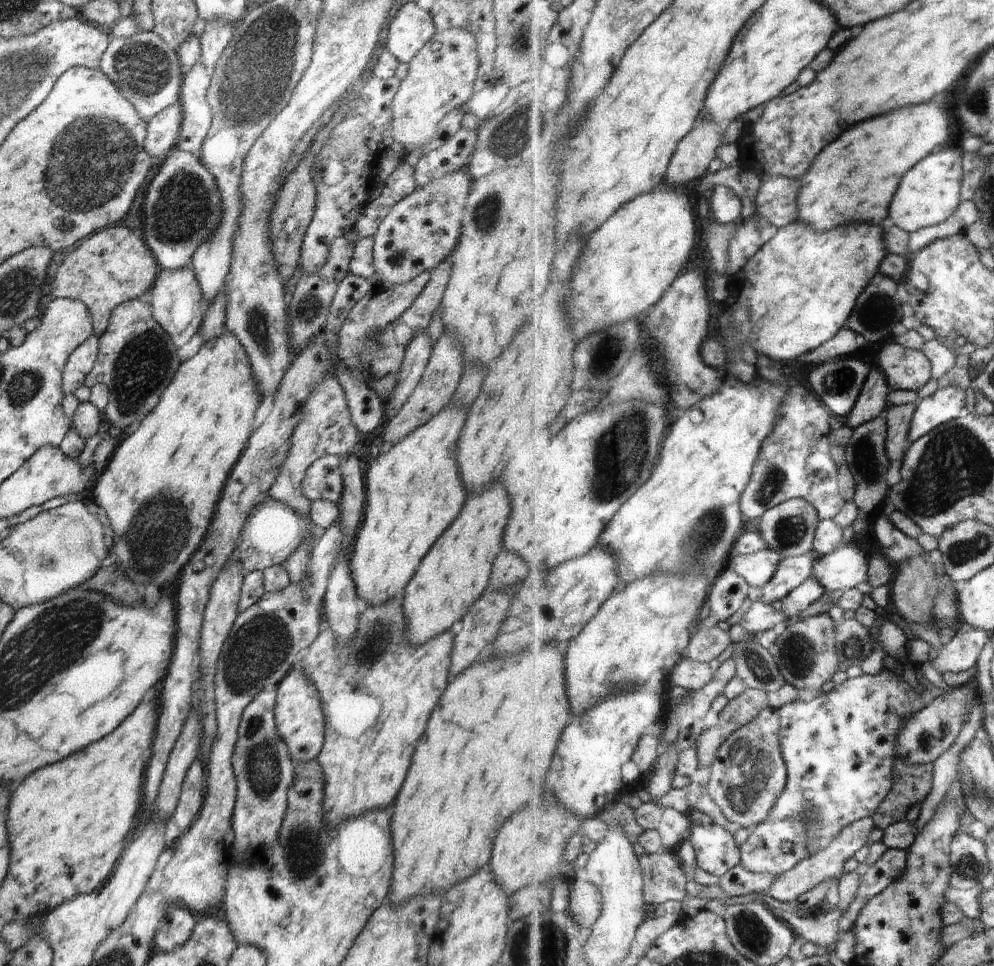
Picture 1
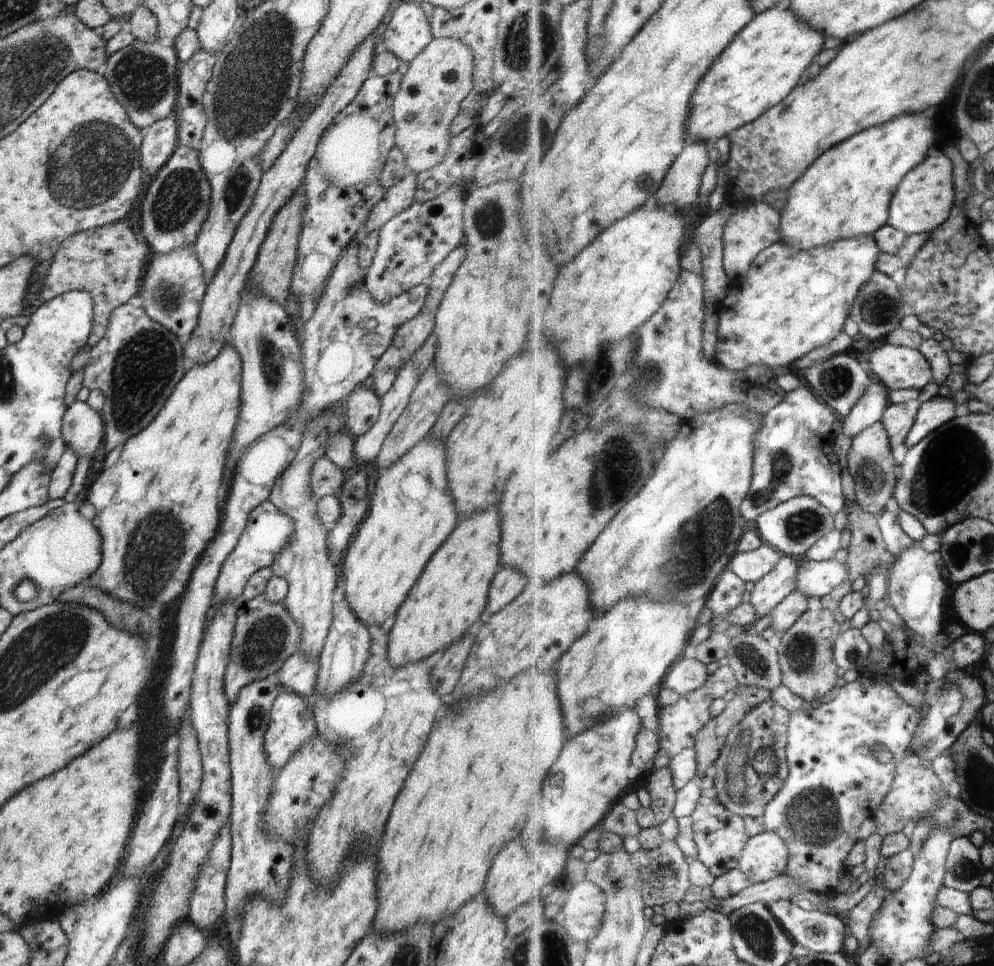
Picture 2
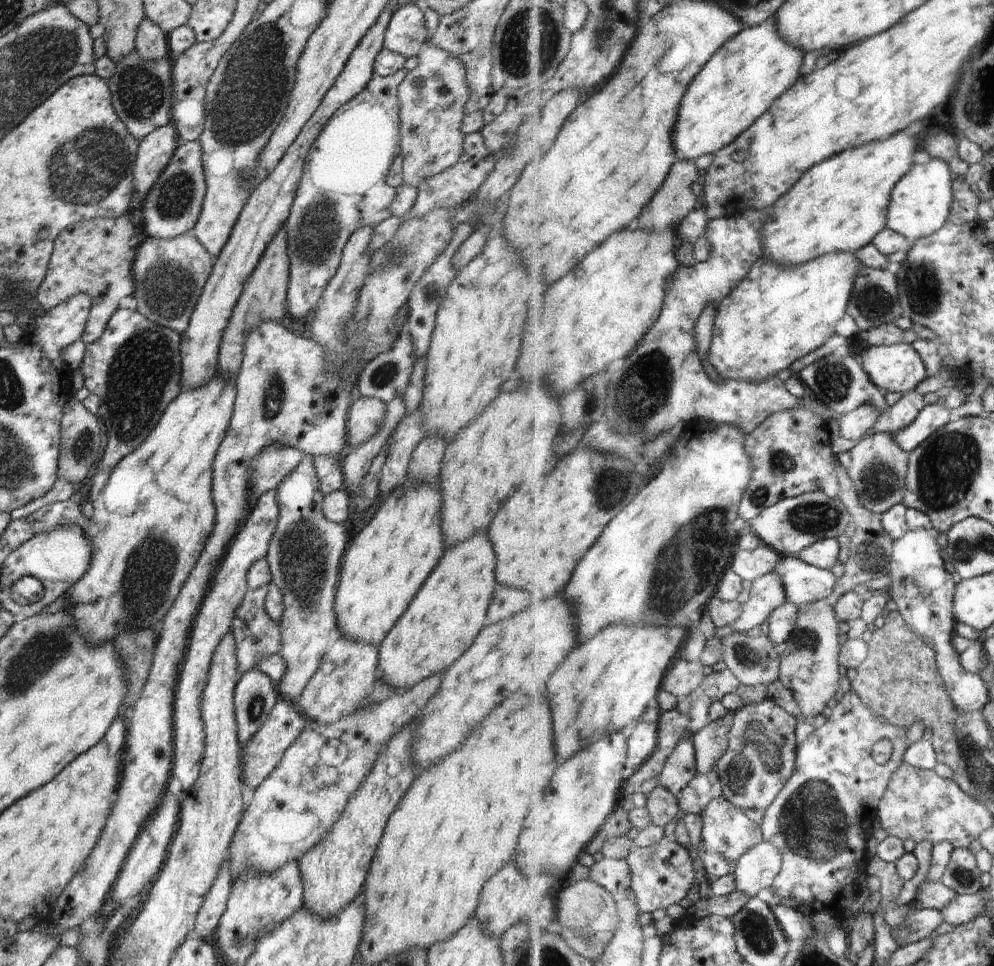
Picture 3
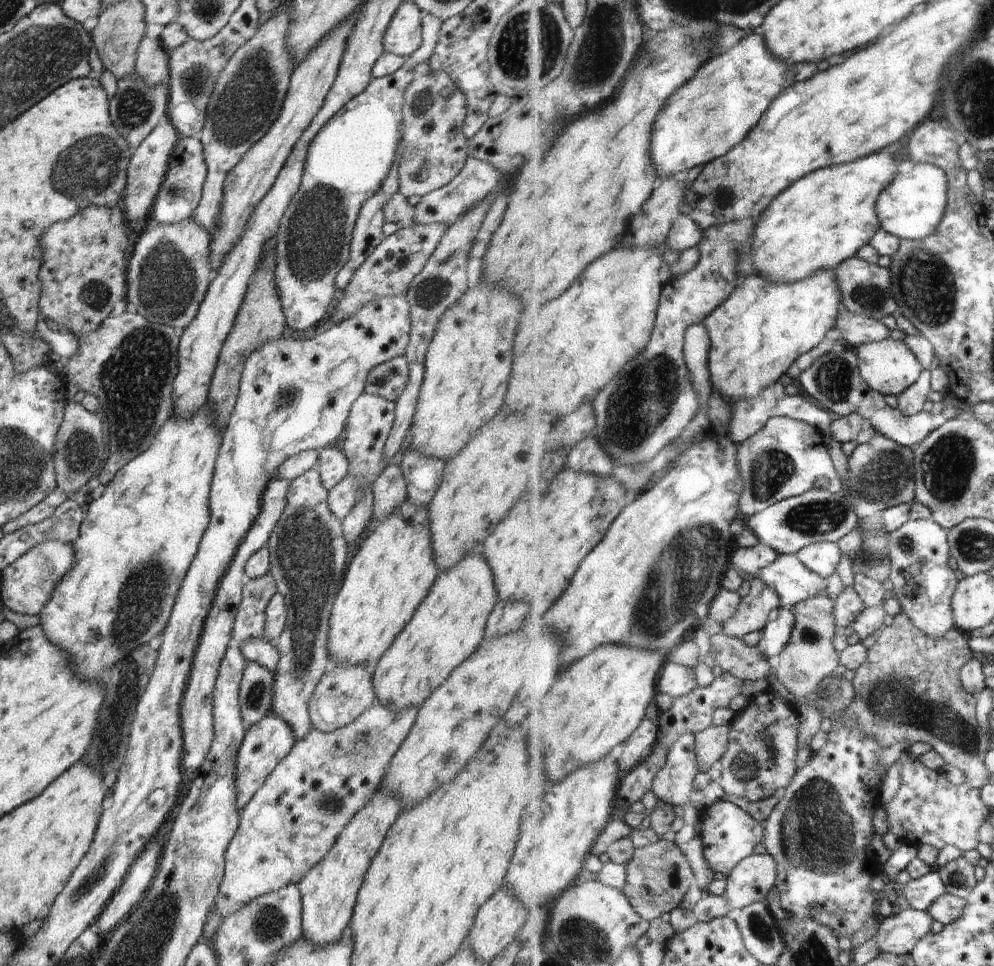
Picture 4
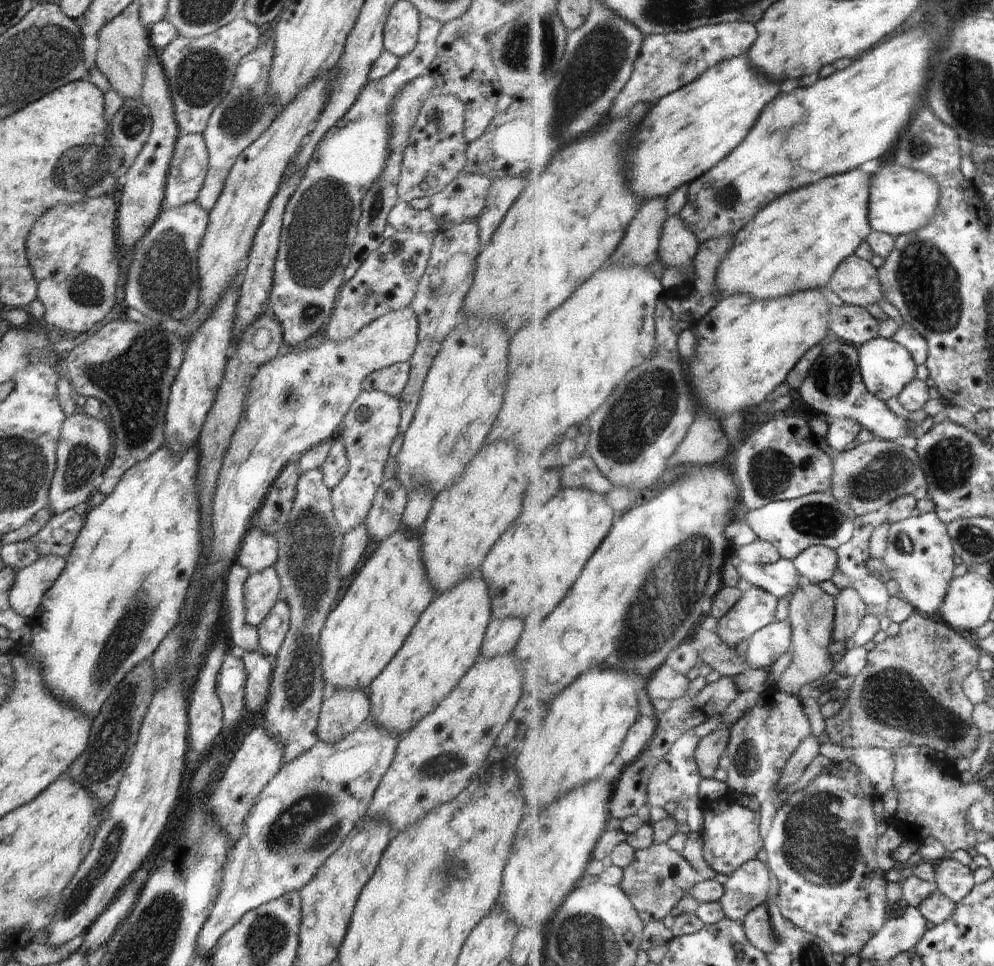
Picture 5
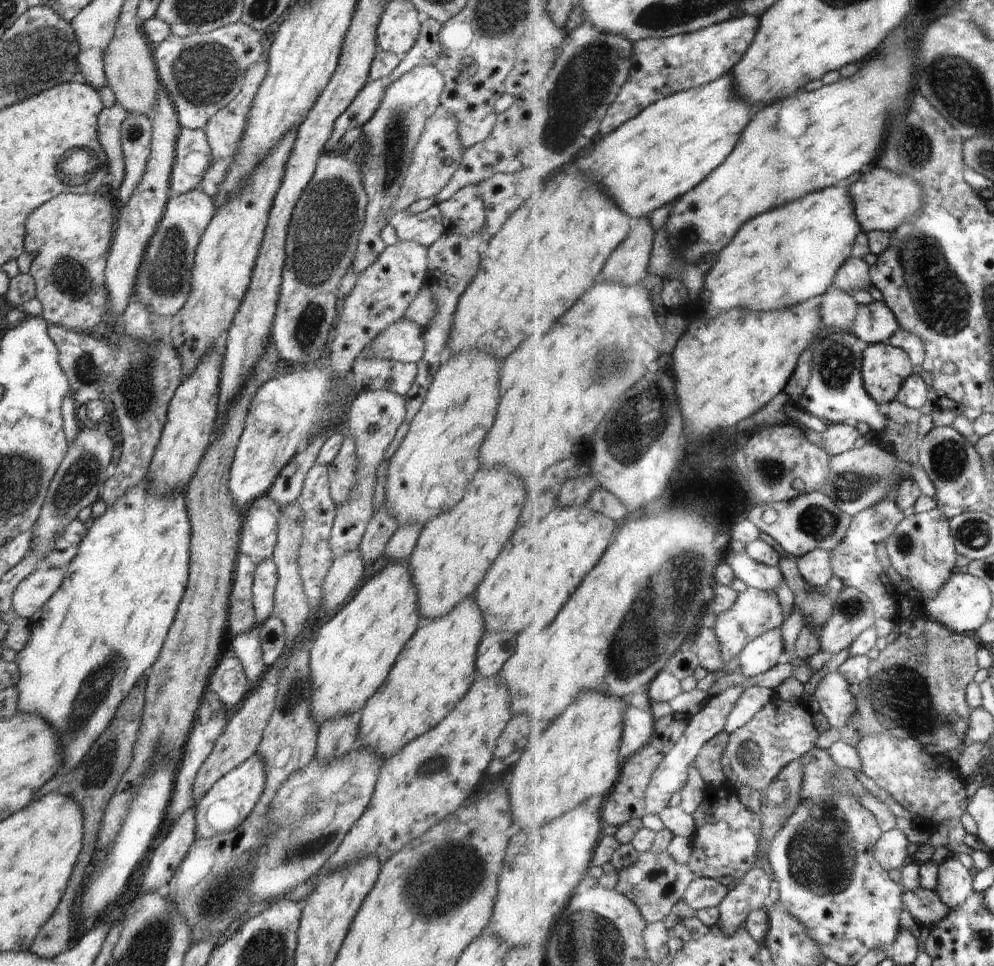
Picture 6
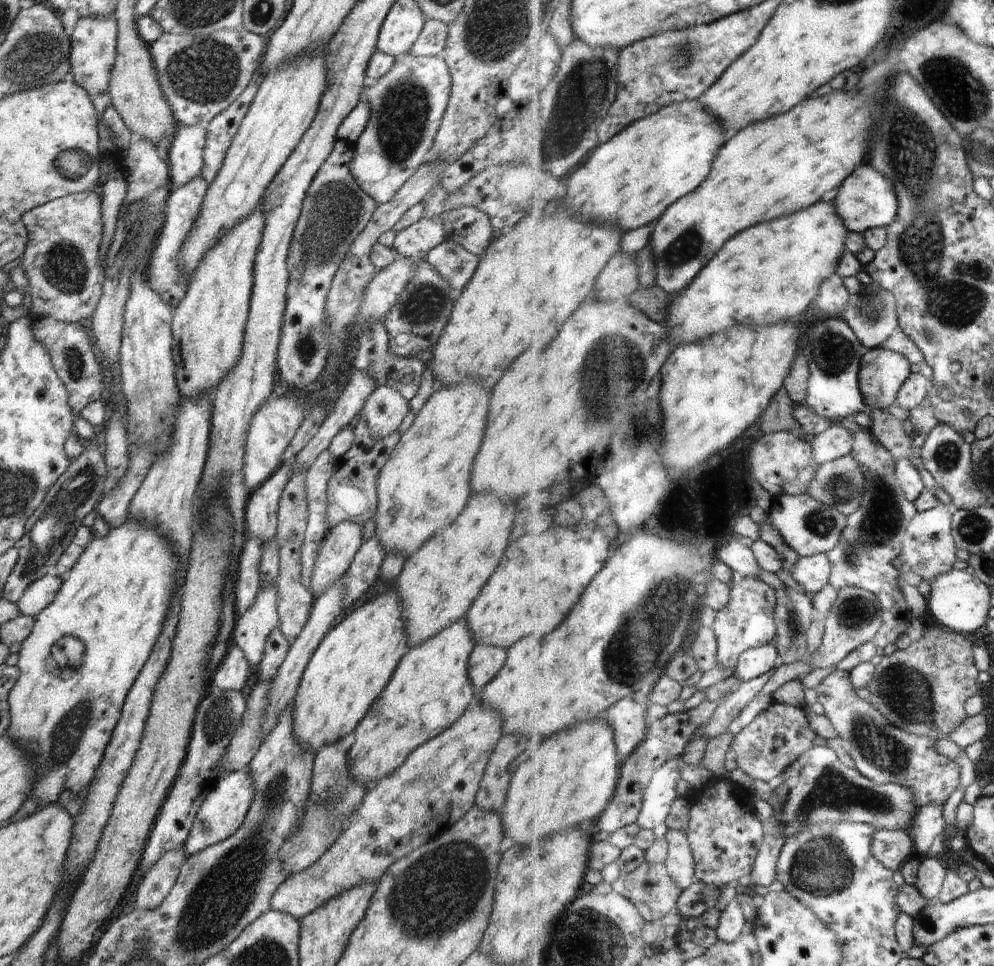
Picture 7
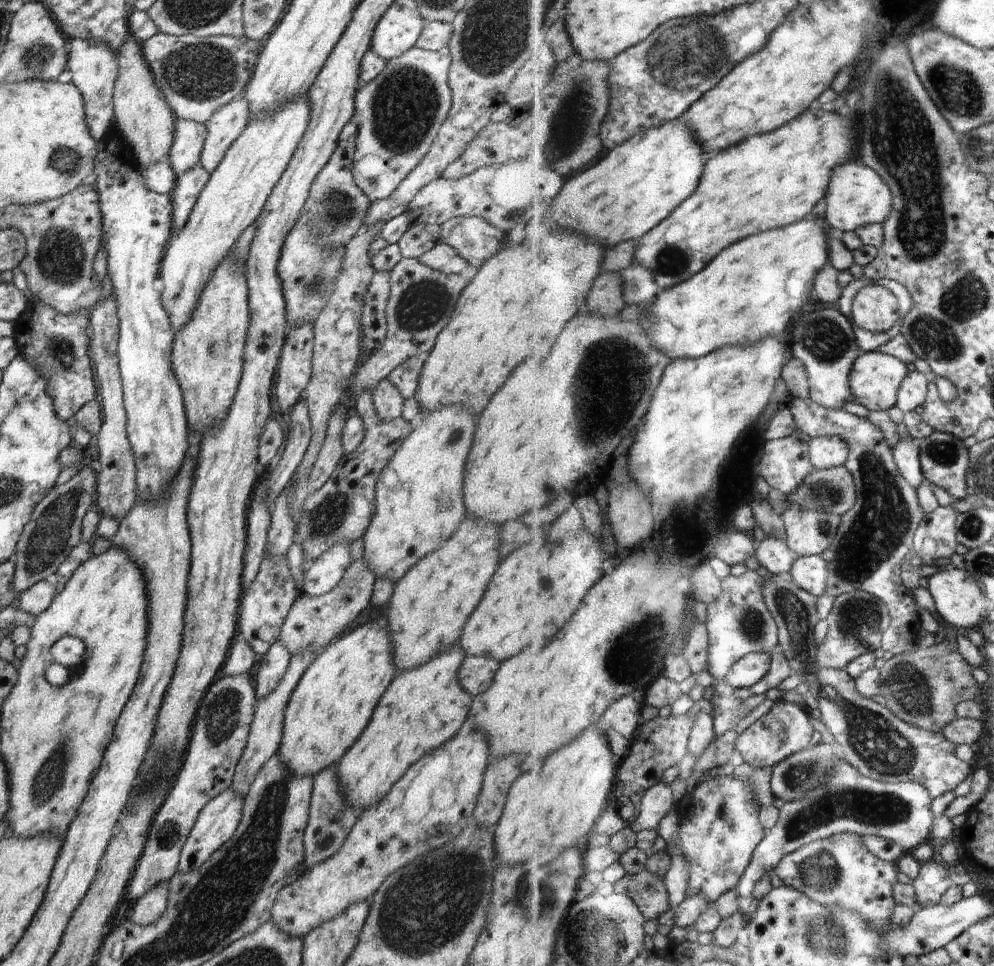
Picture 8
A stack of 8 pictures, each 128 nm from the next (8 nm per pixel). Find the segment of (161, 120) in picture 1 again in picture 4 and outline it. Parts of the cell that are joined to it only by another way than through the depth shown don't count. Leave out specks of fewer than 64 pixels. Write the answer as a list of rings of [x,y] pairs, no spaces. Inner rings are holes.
[[[170,122],[161,123],[159,126],[156,126],[156,129],[134,150],[133,156],[129,159],[127,184],[123,193],[121,207],[130,229],[132,228],[130,222],[138,222],[138,220],[142,220],[142,218],[149,220],[148,214],[158,195],[159,187],[164,181],[170,156],[179,140],[180,136],[171,126]]]

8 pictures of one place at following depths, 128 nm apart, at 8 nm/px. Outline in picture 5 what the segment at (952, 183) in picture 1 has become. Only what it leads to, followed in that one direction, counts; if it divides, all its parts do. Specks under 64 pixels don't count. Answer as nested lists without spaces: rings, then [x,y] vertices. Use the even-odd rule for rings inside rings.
[[[911,168],[884,170],[872,184],[871,223],[874,231],[900,237],[926,228],[935,219],[940,206],[940,184],[934,176]]]

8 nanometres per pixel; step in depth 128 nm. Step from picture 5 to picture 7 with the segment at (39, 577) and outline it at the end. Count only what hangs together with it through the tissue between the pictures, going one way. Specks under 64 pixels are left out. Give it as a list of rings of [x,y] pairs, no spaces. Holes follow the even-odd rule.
[[[53,572],[46,574],[24,590],[22,598],[15,606],[21,615],[35,618],[46,609],[46,606],[52,604],[62,584],[63,580],[57,574],[53,574]]]

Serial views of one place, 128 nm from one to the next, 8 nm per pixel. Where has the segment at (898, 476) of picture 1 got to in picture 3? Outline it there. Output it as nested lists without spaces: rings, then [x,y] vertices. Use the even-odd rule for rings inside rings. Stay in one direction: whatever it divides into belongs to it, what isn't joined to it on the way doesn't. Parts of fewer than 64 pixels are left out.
[[[918,390],[904,394],[895,404],[896,406],[888,408],[888,412],[884,410],[884,414],[876,426],[886,426],[886,433],[898,435],[921,416],[922,410],[926,407],[924,396]]]

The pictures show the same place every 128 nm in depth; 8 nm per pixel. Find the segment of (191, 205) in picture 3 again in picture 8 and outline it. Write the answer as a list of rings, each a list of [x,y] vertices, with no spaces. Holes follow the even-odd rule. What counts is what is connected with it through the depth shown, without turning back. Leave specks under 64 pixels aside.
[[[175,117],[174,140],[168,158],[176,176],[192,170],[200,162],[206,134],[204,124]]]

